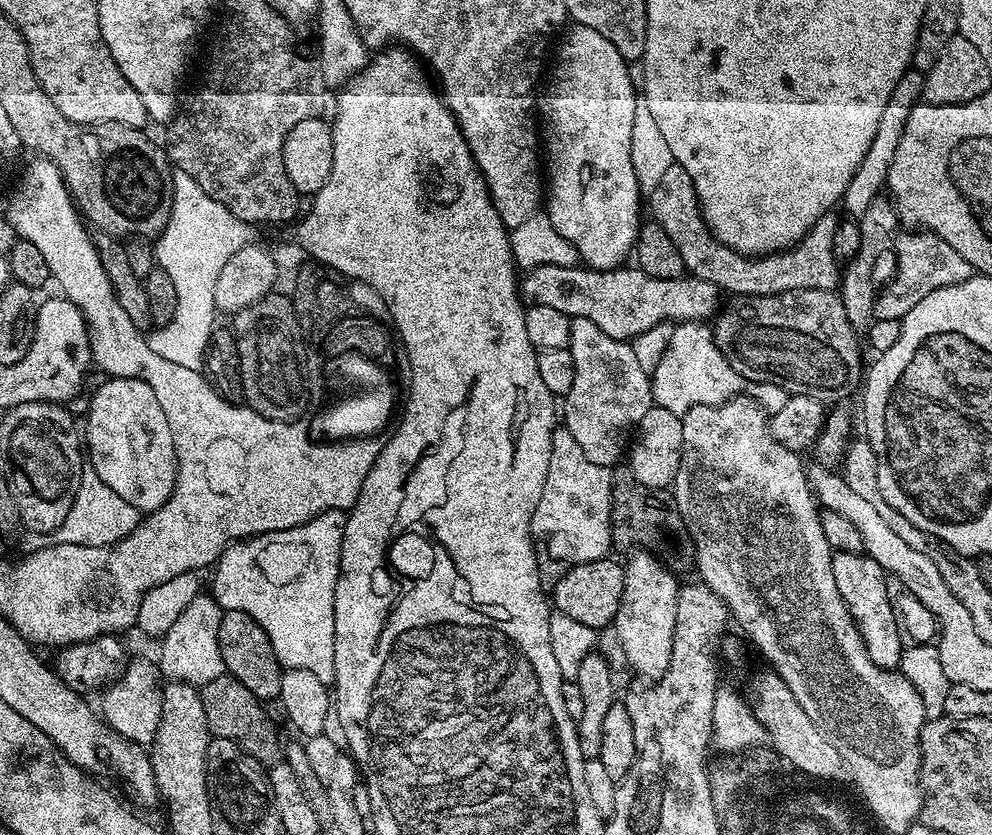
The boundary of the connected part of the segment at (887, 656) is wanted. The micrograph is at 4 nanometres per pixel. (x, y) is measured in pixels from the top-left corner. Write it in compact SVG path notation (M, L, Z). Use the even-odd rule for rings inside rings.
M863 551L833 552L832 569L838 594L842 594L842 602L846 602L846 610L850 612L850 618L866 646L866 654L870 654L870 662L879 668L899 669L900 653L906 644L894 622L894 610L890 610L890 602L886 598L889 573Z

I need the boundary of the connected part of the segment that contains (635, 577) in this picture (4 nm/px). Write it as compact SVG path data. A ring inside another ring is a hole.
M636 550L624 564L624 585L622 586L622 602L618 606L618 614L614 621L616 640L628 659L628 664L640 676L645 676L645 681L655 682L670 666L670 654L674 646L674 614L678 614L678 594L681 585L676 584L677 573L673 572L661 557L648 550Z

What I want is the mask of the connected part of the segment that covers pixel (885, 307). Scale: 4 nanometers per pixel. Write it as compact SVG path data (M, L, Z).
M901 231L894 244L895 256L896 277L881 287L876 298L874 316L877 320L901 321L907 312L918 306L918 302L922 302L922 298L926 298L926 294L934 294L934 290L942 286L966 282L974 274L970 262L966 262L966 258L962 258L962 254L954 250L954 246L950 246L932 232Z

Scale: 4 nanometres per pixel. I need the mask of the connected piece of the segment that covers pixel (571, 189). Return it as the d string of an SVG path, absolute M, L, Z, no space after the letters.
M573 23L571 27L559 37L560 45L558 45L559 40L555 45L554 56L556 52L557 64L552 68L552 77L549 78L548 85L546 85L546 80L538 96L538 112L542 117L542 156L546 161L546 214L554 226L554 230L558 230L558 234L562 234L562 238L566 238L566 242L570 242L577 257L587 267L597 268L600 272L610 272L613 268L621 267L627 261L624 260L627 256L629 259L633 255L636 235L640 233L642 223L642 217L640 217L642 193L638 186L638 178L634 174L634 162L630 162L630 130L634 130L634 110L638 103L638 90L637 87L635 90L632 86L632 76L628 73L629 61L625 60L622 54L618 54L618 50L614 50L612 42L602 38L602 34L598 34L598 30L590 30L590 26Z

